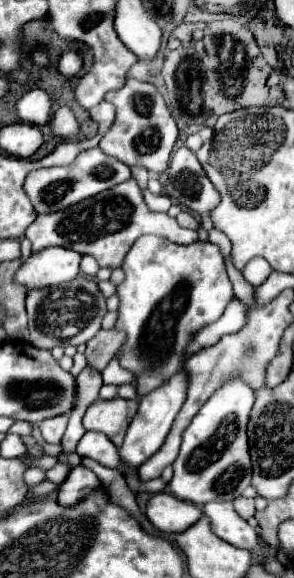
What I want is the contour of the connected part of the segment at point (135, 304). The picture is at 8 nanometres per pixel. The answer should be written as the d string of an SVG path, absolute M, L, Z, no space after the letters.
M142 236L132 244L130 252L126 254L122 270L126 274L126 280L118 286L120 308L116 328L126 332L126 342L118 350L118 356L122 358L122 366L130 368L136 374L138 396L144 396L146 392L158 388L158 384L162 384L170 374L182 368L186 342L190 342L192 334L198 332L202 326L218 320L234 294L226 274L224 256L220 248L212 242L196 240L192 244L180 246L160 236Z

